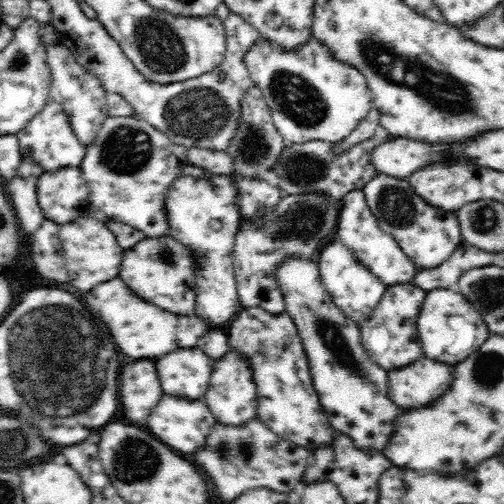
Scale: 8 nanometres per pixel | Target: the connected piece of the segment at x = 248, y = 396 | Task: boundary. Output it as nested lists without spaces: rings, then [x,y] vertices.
[[[228,352],[222,360],[218,360],[212,368],[212,378],[210,378],[210,388],[206,391],[206,404],[216,416],[216,422],[230,424],[230,426],[240,426],[249,420],[257,417],[258,393],[248,361],[244,355]]]

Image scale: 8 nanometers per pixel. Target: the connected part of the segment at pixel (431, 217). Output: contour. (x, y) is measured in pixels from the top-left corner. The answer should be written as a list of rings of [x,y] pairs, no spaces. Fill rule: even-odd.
[[[378,173],[363,191],[380,228],[394,237],[419,272],[428,272],[444,264],[463,240],[456,213],[442,211],[426,203],[407,179]]]

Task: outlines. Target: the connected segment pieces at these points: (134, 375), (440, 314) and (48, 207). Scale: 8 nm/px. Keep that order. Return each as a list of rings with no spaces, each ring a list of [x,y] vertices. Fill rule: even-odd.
[[[138,360],[120,372],[120,404],[132,422],[142,422],[150,416],[162,398],[162,388],[152,360]]]
[[[446,288],[428,291],[420,306],[420,314],[416,318],[418,318],[416,324],[418,324],[418,336],[424,357],[441,363],[462,362],[472,352],[476,352],[491,335],[484,319],[480,318],[480,314],[474,310],[472,304],[462,294],[458,294],[455,288],[454,292]],[[450,318],[454,318],[456,322],[450,322]]]
[[[64,167],[57,171],[44,171],[36,180],[38,204],[46,219],[56,224],[72,222],[90,212],[89,186],[82,176],[81,167]]]

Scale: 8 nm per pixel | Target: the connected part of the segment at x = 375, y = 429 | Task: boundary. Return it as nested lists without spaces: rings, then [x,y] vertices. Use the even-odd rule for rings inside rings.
[[[284,256],[276,282],[284,298],[284,310],[297,327],[304,347],[314,390],[330,424],[347,434],[358,448],[382,450],[394,432],[400,408],[388,398],[388,378],[362,348],[359,325],[348,318],[325,292],[319,266],[312,256]]]

